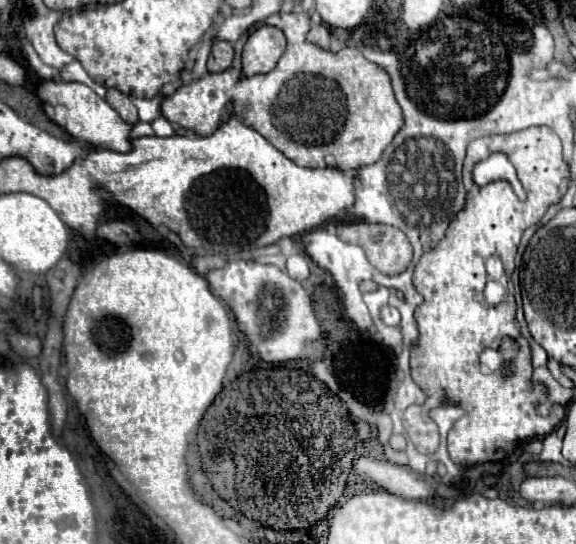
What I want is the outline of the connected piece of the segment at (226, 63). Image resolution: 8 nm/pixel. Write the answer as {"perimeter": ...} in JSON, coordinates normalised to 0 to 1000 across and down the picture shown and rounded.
{"perimeter":[[[373,74],[359,110],[363,132],[387,132],[401,121],[401,114],[405,114],[405,85],[391,74]]]}

